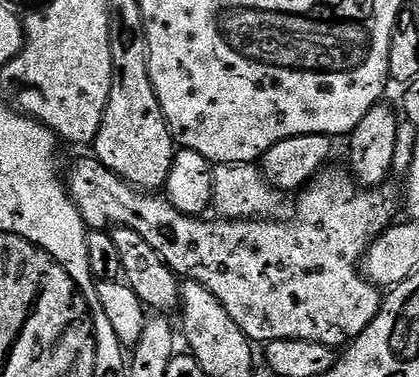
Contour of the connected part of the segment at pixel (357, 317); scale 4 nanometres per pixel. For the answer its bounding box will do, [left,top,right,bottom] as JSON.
[66,155,402,347]

